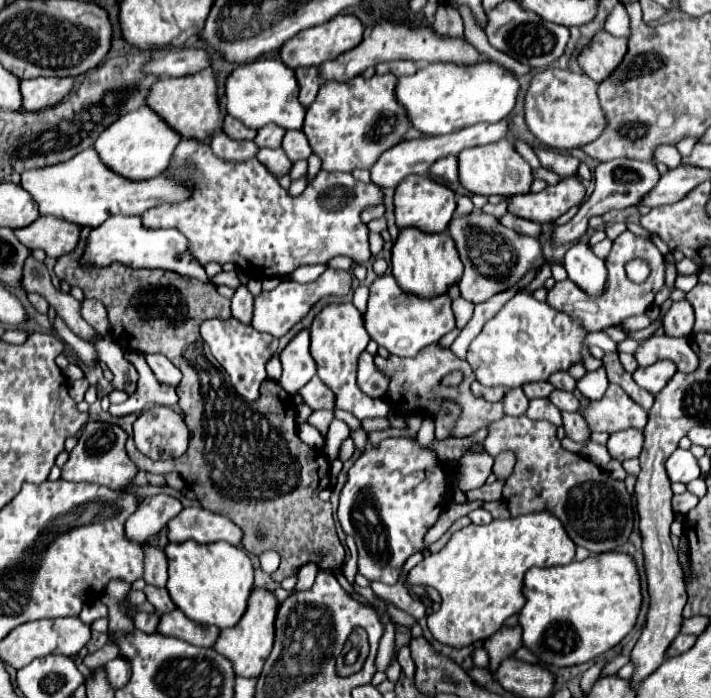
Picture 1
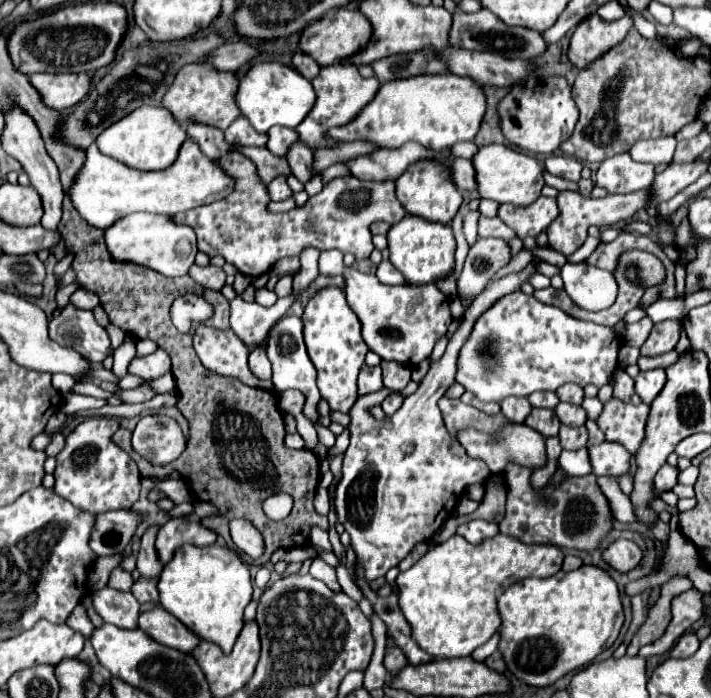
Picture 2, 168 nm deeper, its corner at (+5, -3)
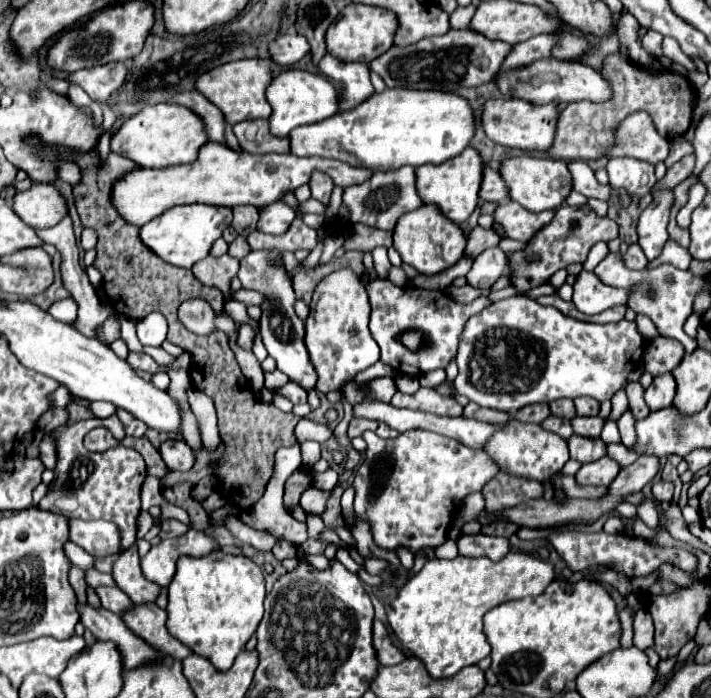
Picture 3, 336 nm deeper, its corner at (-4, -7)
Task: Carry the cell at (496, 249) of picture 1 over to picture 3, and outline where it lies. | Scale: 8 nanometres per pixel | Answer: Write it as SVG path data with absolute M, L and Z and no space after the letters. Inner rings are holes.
M499 246L489 248L475 258L473 268L467 274L467 282L481 290L491 288L505 272L505 268L507 268L507 254Z

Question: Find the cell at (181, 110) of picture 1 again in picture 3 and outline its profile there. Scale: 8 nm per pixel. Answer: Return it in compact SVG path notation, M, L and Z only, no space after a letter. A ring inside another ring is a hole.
M261 58L235 60L229 64L211 68L209 72L203 72L197 78L195 90L201 92L211 104L215 104L229 124L239 124L239 122L255 120L255 118L267 118L271 114L271 106L265 100L265 88L269 86L273 78L271 72L273 70L269 60L261 60Z

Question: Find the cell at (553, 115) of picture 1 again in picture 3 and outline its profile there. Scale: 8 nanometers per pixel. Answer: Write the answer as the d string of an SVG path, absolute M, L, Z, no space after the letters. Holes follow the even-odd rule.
M497 98L489 100L483 110L483 128L487 136L503 146L529 150L529 152L547 152L553 144L553 136L557 134L559 120L559 104L529 104L527 100L517 98Z

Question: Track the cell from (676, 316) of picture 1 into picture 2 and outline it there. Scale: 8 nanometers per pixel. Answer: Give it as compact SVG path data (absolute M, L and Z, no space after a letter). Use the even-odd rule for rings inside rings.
M666 320L660 324L654 324L648 340L642 344L640 354L642 356L660 356L670 352L680 338L680 322L678 320Z

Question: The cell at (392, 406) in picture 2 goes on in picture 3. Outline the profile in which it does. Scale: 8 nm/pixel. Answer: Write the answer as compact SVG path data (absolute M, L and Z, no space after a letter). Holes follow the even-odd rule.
M419 388L411 396L397 392L393 396L393 406L431 412L437 416L463 416L463 406L455 398L443 398L433 388Z

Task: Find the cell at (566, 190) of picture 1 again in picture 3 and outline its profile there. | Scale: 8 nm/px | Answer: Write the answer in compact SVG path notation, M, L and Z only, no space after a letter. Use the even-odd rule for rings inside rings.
M505 202L497 206L495 220L505 228L505 234L509 238L529 242L535 232L539 232L545 224L549 224L549 220L553 220L553 210L535 214L521 208L521 204L517 202Z

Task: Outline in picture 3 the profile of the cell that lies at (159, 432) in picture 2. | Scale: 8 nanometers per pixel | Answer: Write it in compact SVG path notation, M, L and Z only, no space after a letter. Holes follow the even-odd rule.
M165 440L165 442L161 442L159 454L161 454L161 458L163 458L163 462L167 464L169 470L185 472L195 462L195 454L187 446L185 440Z

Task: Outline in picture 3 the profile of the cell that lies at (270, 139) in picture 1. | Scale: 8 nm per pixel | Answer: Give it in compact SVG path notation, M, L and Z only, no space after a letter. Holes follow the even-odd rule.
M385 88L379 94L373 94L357 108L331 116L321 124L295 128L291 138L291 152L295 156L321 156L321 158L337 158L341 162L349 162L351 166L379 170L397 170L405 164L421 166L421 164L441 164L471 144L475 136L475 114L471 110L469 100L443 90L409 90L409 88Z

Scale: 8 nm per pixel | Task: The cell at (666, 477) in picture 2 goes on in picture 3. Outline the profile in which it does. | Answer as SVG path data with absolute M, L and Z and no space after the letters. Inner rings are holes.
M657 482L653 486L653 496L659 500L659 502L669 502L673 498L673 482Z

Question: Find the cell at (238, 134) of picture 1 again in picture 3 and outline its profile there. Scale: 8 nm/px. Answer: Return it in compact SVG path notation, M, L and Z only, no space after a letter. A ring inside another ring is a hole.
M249 120L233 126L239 146L251 154L285 154L289 152L289 138L275 138L269 134L267 120Z

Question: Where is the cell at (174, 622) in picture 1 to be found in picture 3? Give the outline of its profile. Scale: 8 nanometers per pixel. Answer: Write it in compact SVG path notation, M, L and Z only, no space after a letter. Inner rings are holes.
M143 604L135 606L131 612L121 616L125 624L143 640L149 640L149 644L157 650L167 652L169 656L183 660L193 654L189 646L185 646L181 640L169 634L165 622L167 622L167 612L161 610L157 604Z

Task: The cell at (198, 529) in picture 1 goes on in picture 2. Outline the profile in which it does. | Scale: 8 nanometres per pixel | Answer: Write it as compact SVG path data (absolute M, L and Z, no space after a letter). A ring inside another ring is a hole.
M170 518L158 532L156 538L156 552L162 564L172 560L172 552L182 544L194 546L210 546L216 542L216 532L202 526L198 520L188 518Z

